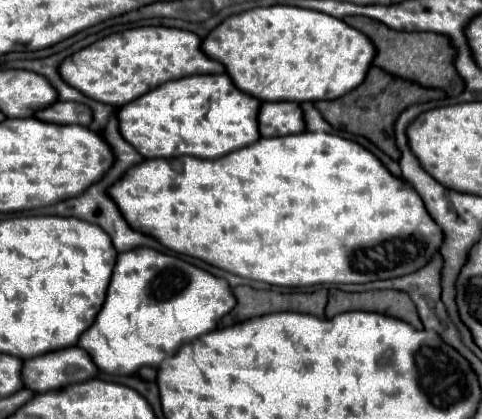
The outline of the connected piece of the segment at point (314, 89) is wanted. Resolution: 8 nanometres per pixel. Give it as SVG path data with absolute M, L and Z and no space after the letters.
M287 5L257 7L231 15L217 25L201 49L225 63L233 83L261 101L321 101L339 99L359 87L375 59L375 45L361 31L337 17Z

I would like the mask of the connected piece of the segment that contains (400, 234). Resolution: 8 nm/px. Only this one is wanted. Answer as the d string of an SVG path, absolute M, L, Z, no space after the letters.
M299 133L299 135L287 135L287 137L271 137L271 139L259 139L257 143L243 147L241 151L233 151L221 159L205 161L205 159L193 159L193 157L177 157L177 159L145 159L141 165L129 169L125 177L115 183L109 189L109 195L113 201L121 207L121 213L125 215L127 223L131 227L137 227L137 231L145 231L147 235L153 235L157 241L161 241L165 247L185 253L197 259L203 259L211 265L217 265L225 271L237 273L247 279L265 281L269 285L283 285L283 287L305 287L305 285L321 285L321 283L369 283L377 279L393 279L401 275L409 275L413 271L419 271L425 267L435 251L443 245L443 229L433 221L429 215L423 199L417 195L417 191L401 177L395 177L369 149L363 145L343 139L339 135L331 133Z

